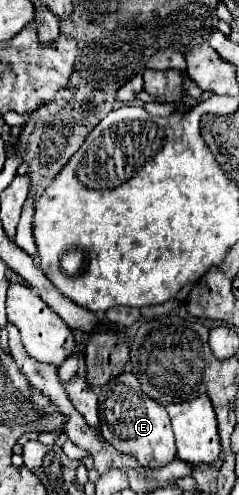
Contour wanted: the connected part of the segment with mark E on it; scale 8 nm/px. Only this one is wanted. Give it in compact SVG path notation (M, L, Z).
M123 372L117 380L109 380L105 388L95 388L99 398L99 426L101 434L121 452L133 454L141 464L149 468L161 468L175 460L175 442L173 430L163 404L149 400L145 392L141 392L141 384L133 372Z

